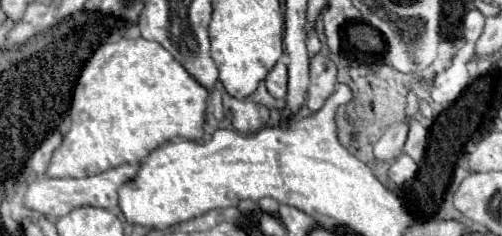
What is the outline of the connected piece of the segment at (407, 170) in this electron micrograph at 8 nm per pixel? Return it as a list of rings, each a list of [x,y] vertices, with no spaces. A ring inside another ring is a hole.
[[[405,153],[399,159],[395,159],[393,165],[389,167],[389,179],[395,185],[403,185],[405,181],[413,179],[415,173],[417,173],[417,163],[409,155],[405,155]]]

